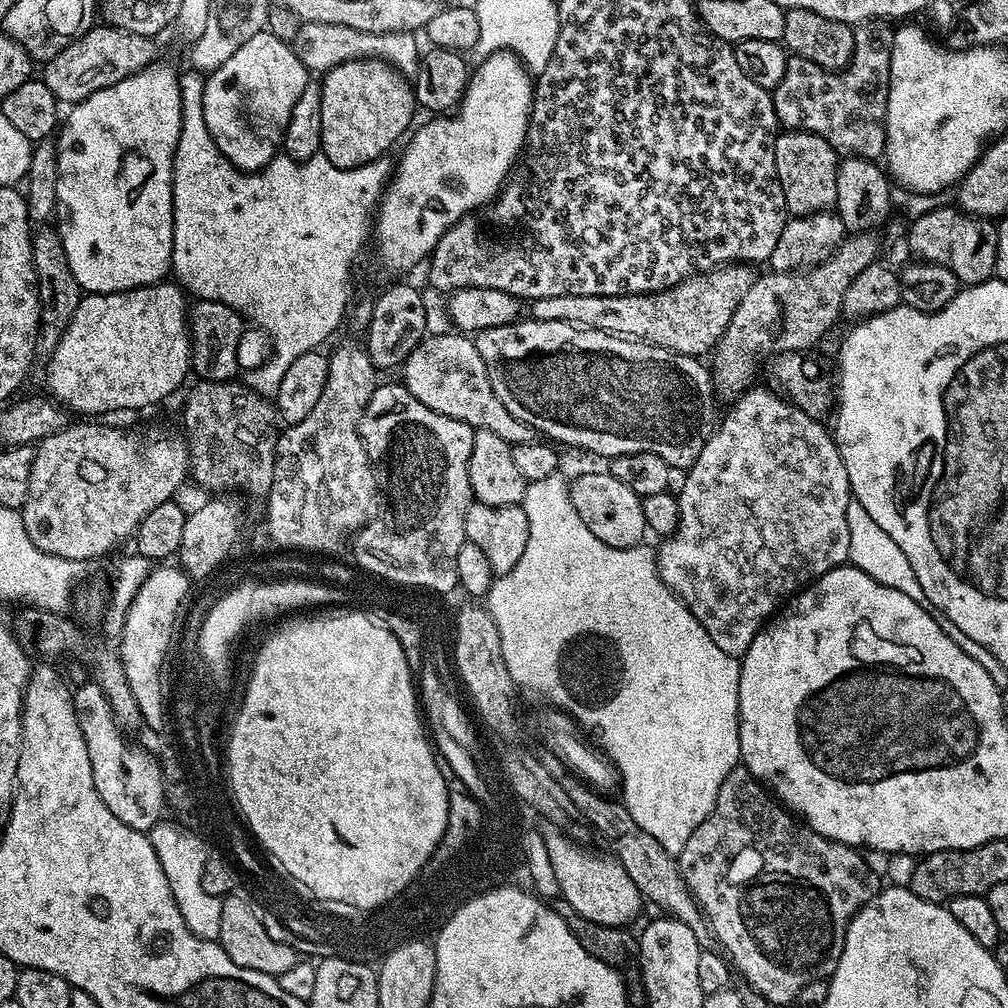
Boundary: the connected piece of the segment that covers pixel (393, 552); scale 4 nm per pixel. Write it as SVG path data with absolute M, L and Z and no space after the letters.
M377 383L374 394L370 394L370 402L364 408L360 419L360 437L366 446L368 457L373 460L375 471L378 473L378 488L382 493L382 500L388 503L388 524L382 525L381 528L375 528L375 523L369 522L351 537L350 548L352 544L355 563L362 567L368 565L368 568L376 569L376 572L384 573L386 576L395 577L396 580L426 584L434 594L457 591L460 582L458 578L458 550L462 550L462 546L466 543L464 535L466 510L474 503L468 467L470 466L470 450L474 450L475 433L476 429L471 428L466 422L458 422L458 418L450 418L446 414L438 414L434 410L430 410L430 406L422 406L422 402L418 402L418 398L414 398L414 394L410 394L410 390L406 390L403 383Z

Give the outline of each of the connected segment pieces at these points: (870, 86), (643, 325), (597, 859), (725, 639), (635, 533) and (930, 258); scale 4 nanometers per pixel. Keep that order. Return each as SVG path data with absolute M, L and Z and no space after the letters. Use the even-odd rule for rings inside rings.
M886 20L855 25L854 54L843 72L827 72L806 58L789 55L782 82L771 89L777 121L793 132L813 132L826 138L841 157L860 156L870 161L883 157L893 31Z
M739 262L713 268L695 276L686 276L682 282L661 292L637 296L591 296L590 294L562 294L554 298L531 301L533 320L564 320L585 328L599 328L614 336L643 340L684 356L703 357L715 349L722 338L724 327L734 318L738 302L750 290L754 272L749 265Z
M545 823L542 831L559 895L570 906L574 906L574 910L582 914L582 918L590 918L590 922L611 928L631 925L631 920L640 912L642 897L638 886L634 886L630 874L626 874L615 855L599 856L598 853L575 844L559 824Z
M753 387L731 405L728 417L719 421L712 436L702 446L702 454L687 469L684 485L678 491L680 501L680 517L678 526L672 536L663 537L661 548L655 549L656 565L660 571L662 582L676 597L687 606L690 614L702 622L706 634L714 638L714 646L733 658L743 657L744 652L754 642L754 638L764 627L766 621L791 597L809 582L826 575L831 568L839 568L848 560L850 550L850 530L846 526L846 506L852 495L850 482L846 474L846 466L842 462L842 454L838 450L833 433L823 428L821 421L815 416L806 414L799 406L789 403L785 397L769 390L767 387Z
M607 470L584 472L576 481L573 479L568 496L574 510L578 510L578 518L590 526L590 534L594 534L594 538L602 538L606 546L634 548L648 532L646 514L642 514L642 497L634 494L630 486L618 482L618 478L614 478Z
M929 207L907 225L906 241L917 261L936 263L952 271L961 285L986 284L995 277L994 254L998 254L998 234L991 219L971 216L959 207Z

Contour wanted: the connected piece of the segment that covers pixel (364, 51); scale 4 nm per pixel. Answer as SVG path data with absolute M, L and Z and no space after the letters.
M322 22L301 23L294 43L300 61L307 66L309 73L323 74L342 62L379 58L391 64L396 71L406 77L415 77L422 48L416 45L417 37L410 32L390 34L366 34L366 30L354 30L351 26L336 26Z

